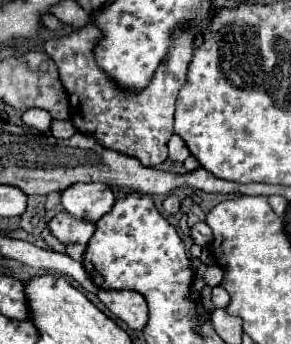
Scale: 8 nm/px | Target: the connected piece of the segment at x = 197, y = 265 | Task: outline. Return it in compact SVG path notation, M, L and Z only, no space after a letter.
M191 258L190 262L196 272L196 278L204 278L204 281L211 288L221 283L224 273L219 266L206 266L202 264L198 258Z

